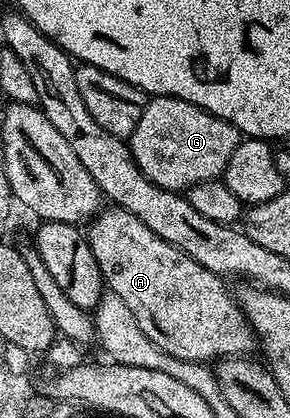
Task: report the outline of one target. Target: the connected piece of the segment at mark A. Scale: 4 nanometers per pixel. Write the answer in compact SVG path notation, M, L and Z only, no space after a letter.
M113 205L107 206L105 209L98 211L92 219L89 220L88 238L90 248L96 257L96 265L102 274L102 282L109 290L116 293L116 297L120 297L120 301L124 301L124 305L128 305L128 309L132 309L132 317L136 317L136 325L140 325L140 329L144 329L144 333L148 338L156 344L160 349L164 349L164 353L168 353L177 359L183 359L189 363L209 364L210 359L213 361L221 361L223 359L233 359L235 357L246 357L251 354L254 343L256 347L256 336L253 327L246 319L246 314L238 305L238 300L233 294L226 292L226 287L219 276L214 275L208 269L204 269L204 265L200 265L196 261L192 261L192 257L188 257L188 253L184 253L180 249L176 249L176 245L168 245L168 241L164 241L164 237L156 237L156 233L152 233L152 229L148 229L148 225L144 225L144 221L140 221L140 217L132 217L132 213L128 213L122 207Z

